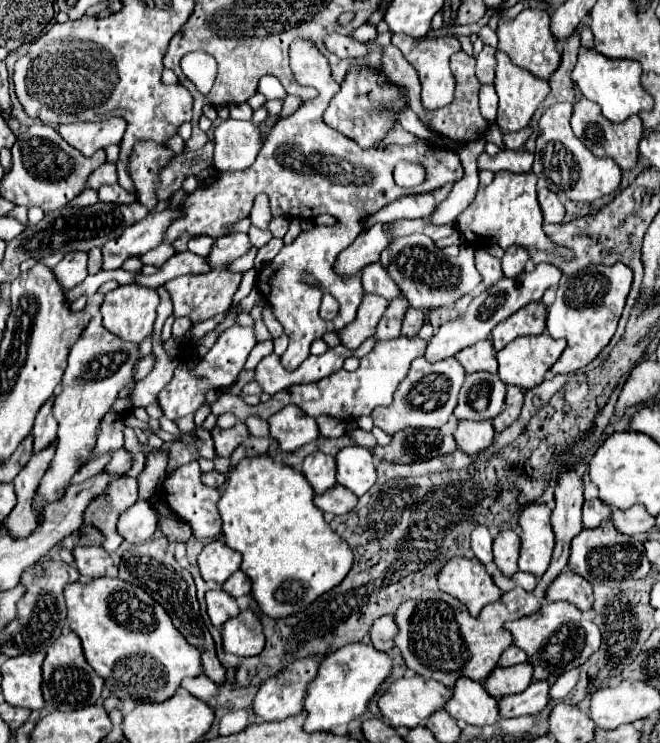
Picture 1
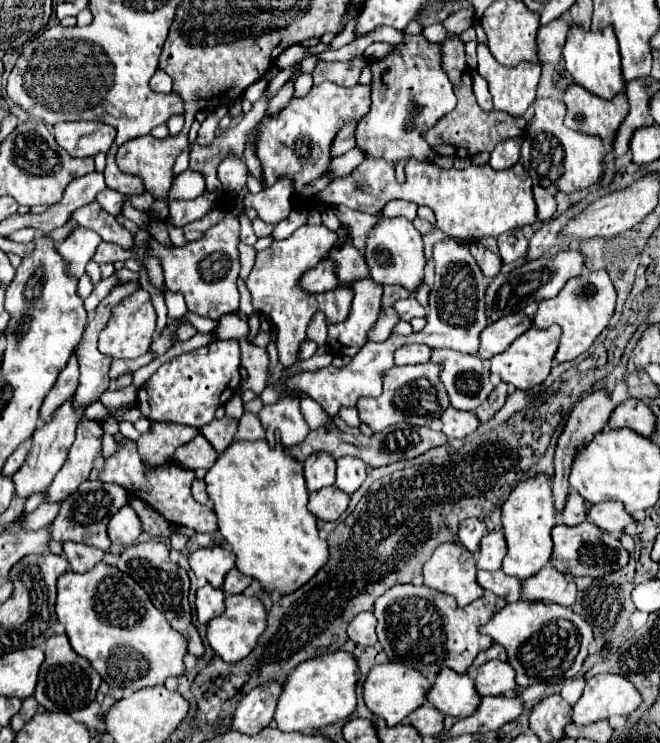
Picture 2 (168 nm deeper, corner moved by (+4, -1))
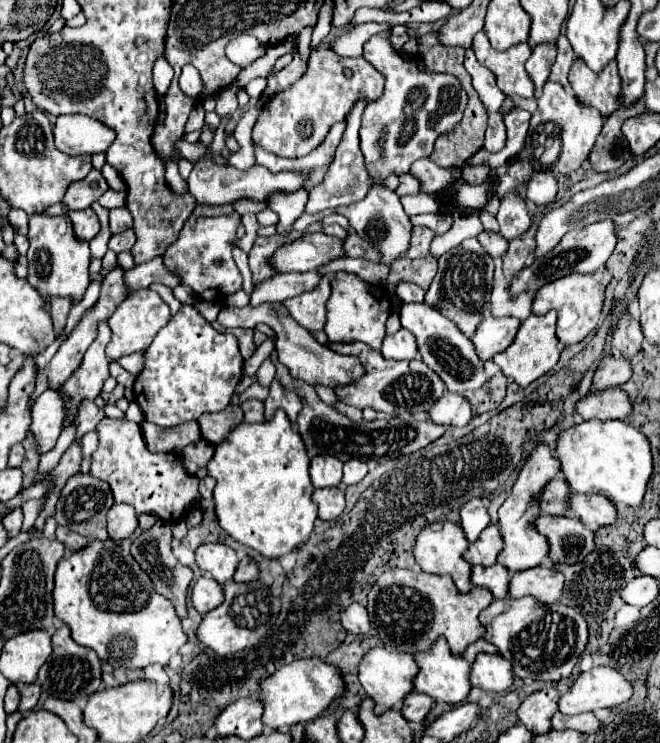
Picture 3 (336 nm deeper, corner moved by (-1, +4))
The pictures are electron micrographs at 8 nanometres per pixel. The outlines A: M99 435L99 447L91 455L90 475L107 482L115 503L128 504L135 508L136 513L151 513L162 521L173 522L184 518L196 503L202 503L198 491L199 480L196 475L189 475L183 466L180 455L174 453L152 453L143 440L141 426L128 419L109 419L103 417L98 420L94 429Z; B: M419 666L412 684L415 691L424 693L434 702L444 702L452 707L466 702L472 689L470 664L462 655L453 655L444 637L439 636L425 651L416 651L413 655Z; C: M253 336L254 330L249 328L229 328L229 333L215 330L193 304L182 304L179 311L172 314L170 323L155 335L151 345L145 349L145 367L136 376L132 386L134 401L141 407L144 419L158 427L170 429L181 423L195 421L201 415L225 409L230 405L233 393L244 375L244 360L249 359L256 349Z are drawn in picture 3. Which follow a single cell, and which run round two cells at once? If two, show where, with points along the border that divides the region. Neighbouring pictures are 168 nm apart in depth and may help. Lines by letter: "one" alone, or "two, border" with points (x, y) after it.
A: one
B: one
C: two, border (228, 333), (236, 339), (239, 353), (244, 359)

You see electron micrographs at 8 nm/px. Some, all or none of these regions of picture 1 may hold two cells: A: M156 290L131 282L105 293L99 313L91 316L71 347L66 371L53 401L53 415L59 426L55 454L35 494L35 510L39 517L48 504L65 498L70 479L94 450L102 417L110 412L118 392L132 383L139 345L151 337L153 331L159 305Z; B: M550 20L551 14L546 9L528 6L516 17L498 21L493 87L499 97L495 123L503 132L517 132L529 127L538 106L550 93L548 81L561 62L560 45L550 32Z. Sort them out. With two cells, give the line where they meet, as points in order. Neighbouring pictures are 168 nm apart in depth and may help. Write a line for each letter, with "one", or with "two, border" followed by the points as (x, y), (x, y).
A: two, border (99, 311), (102, 325), (107, 330), (116, 337), (138, 345)
B: two, border (497, 51), (500, 50), (515, 65), (547, 81)

